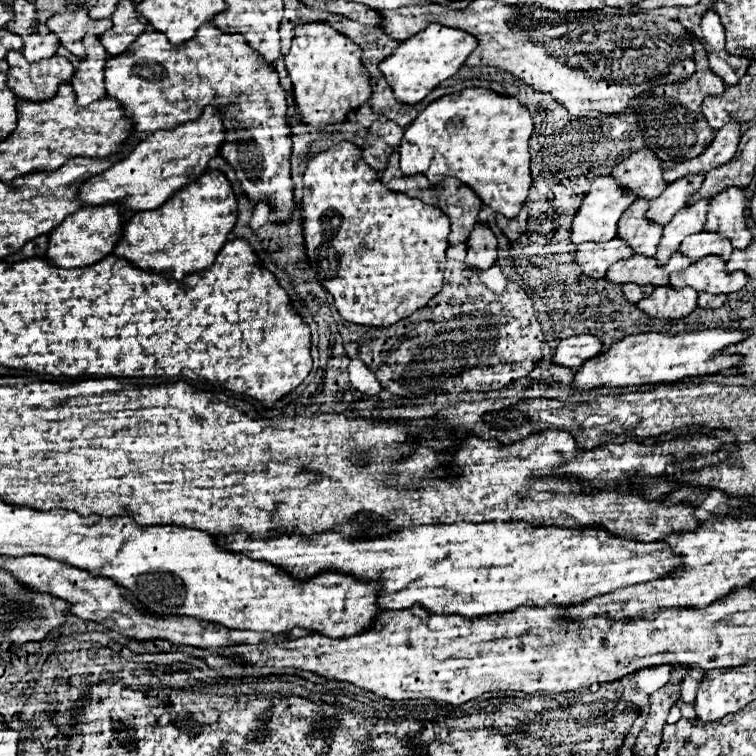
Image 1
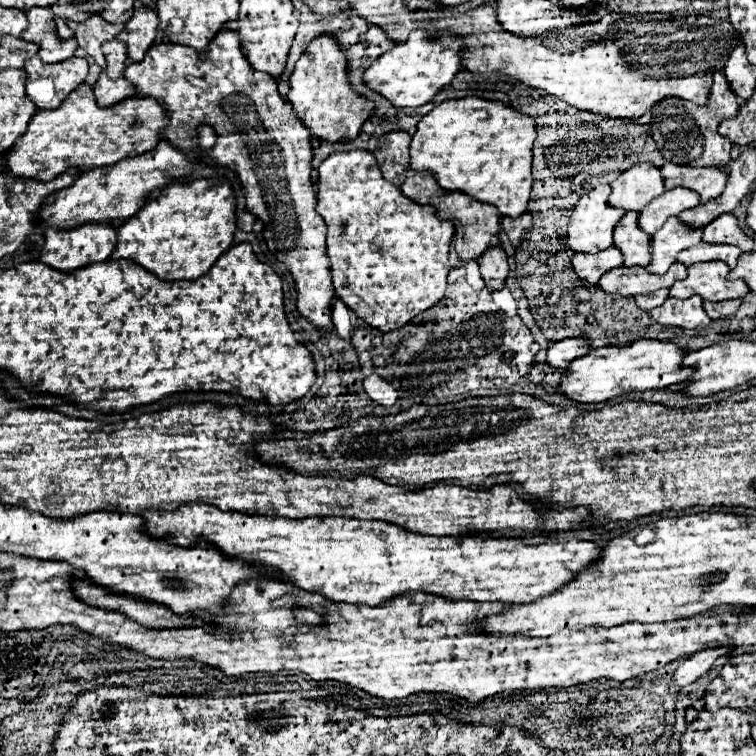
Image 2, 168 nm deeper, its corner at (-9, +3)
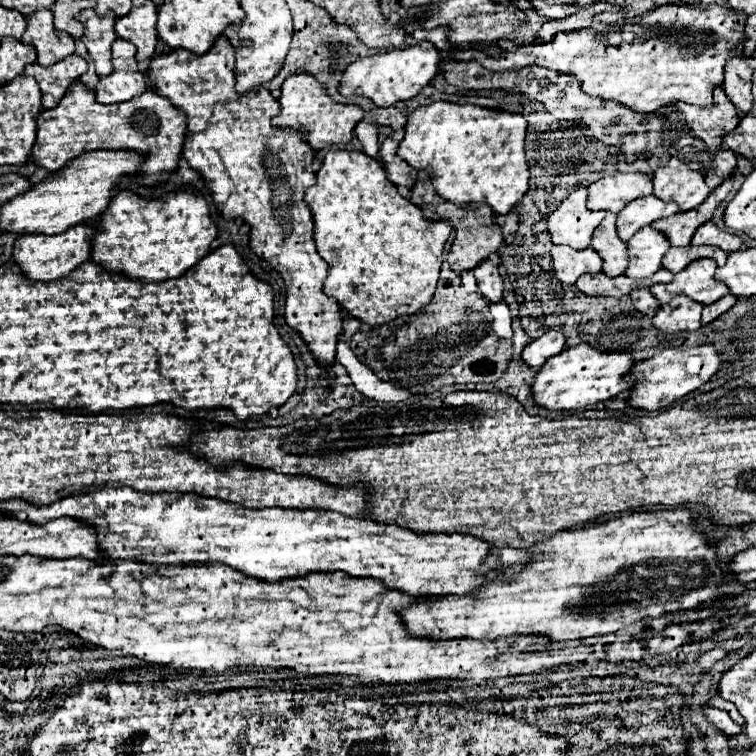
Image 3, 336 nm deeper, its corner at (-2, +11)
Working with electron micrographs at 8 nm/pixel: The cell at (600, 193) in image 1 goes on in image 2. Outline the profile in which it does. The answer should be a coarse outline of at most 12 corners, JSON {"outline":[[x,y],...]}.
{"outline":[[609,185],[585,193],[567,227],[573,251],[613,245],[625,209],[609,205]]}

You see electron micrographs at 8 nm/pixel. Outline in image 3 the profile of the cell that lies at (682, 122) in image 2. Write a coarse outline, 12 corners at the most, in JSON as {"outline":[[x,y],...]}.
{"outline":[[720,87],[714,107],[674,103],[664,141],[670,155],[716,189],[736,157],[722,137],[740,115]]}

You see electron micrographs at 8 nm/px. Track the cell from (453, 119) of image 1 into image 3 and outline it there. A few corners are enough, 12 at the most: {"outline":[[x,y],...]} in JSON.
{"outline":[[438,101],[398,157],[440,197],[508,213],[528,191],[524,115]]}

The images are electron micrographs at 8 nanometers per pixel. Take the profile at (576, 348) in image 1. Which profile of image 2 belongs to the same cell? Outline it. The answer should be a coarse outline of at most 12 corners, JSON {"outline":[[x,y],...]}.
{"outline":[[583,337],[555,341],[547,363],[567,371],[571,361],[589,353]]}

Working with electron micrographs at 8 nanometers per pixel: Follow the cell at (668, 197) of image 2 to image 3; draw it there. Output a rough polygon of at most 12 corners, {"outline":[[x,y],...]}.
{"outline":[[654,195],[630,201],[616,221],[628,241],[638,229],[676,215],[678,205]]}

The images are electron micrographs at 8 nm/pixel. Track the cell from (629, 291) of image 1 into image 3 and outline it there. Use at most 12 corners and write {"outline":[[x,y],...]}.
{"outline":[[648,289],[630,293],[634,309],[654,317],[660,307]]}

